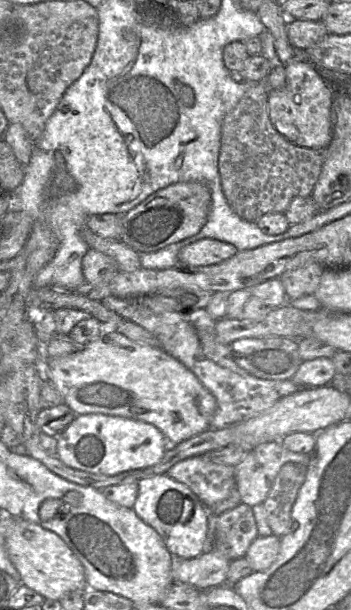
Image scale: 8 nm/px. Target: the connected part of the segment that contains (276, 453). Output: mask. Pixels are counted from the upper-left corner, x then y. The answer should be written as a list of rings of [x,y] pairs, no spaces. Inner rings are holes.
[[[280,441],[264,443],[249,450],[234,467],[241,502],[251,507],[263,504],[284,464],[292,462],[307,466],[309,461],[310,453],[291,452]]]

